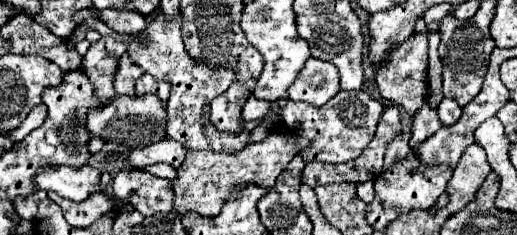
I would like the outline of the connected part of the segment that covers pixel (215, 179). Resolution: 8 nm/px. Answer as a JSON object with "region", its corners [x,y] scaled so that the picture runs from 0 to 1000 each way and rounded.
{"region":[[[518,566],[507,609],[476,617],[456,660],[418,651],[418,643],[364,643],[356,702],[344,711],[344,762],[337,787],[337,898],[344,915],[360,915],[364,898],[379,898],[391,923],[418,923],[429,872],[441,855],[449,804],[472,787],[499,787],[522,813],[538,762],[538,745],[557,711],[557,694],[592,634],[600,600],[592,583],[573,583],[569,566]]]}

